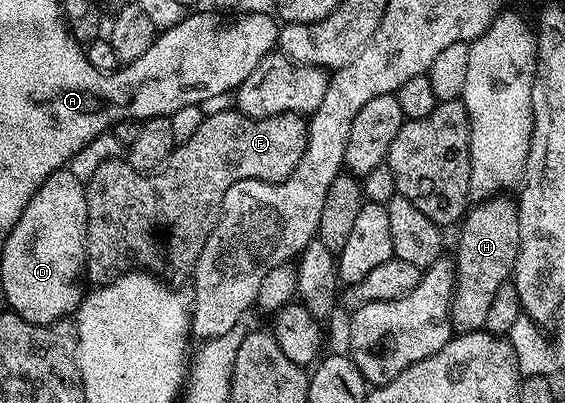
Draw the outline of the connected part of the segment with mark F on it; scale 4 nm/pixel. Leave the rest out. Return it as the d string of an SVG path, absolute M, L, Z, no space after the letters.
M230 109L228 111L213 111L209 113L209 116L182 143L180 140L174 146L173 151L167 157L164 167L152 173L136 171L134 167L129 166L128 162L121 157L112 159L111 161L103 161L103 165L99 165L99 169L95 169L95 173L91 173L91 177L85 183L85 196L87 197L85 269L88 282L90 279L90 284L93 285L109 283L112 279L116 279L118 275L134 269L148 269L152 274L160 277L170 285L181 285L184 279L186 282L193 274L193 267L197 263L199 253L203 253L203 245L207 245L207 237L211 237L211 229L215 229L217 218L221 212L221 202L227 193L227 189L231 189L231 185L235 185L235 181L239 181L240 179L262 179L264 183L280 183L281 180L286 179L299 165L308 140L309 125L304 114L288 111L282 115L272 115L271 117L256 119L250 115L244 115L242 111Z

